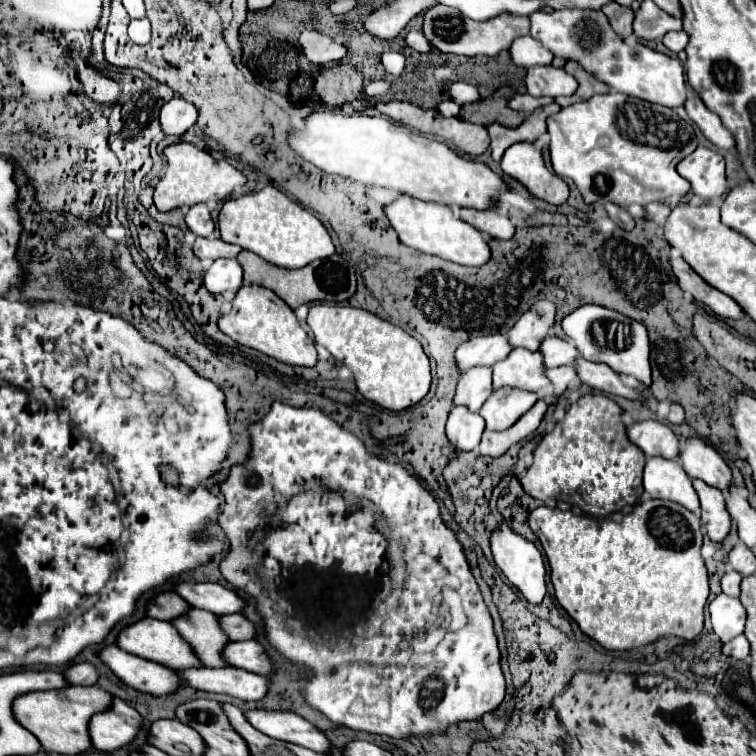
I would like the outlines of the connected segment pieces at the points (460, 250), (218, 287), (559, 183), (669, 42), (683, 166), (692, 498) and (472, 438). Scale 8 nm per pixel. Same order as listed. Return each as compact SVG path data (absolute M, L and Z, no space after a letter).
M400 196L384 210L392 228L398 232L400 242L418 252L432 254L462 266L484 266L490 260L490 246L482 238L482 234L474 226L466 224L462 218L454 216L454 212L448 206L422 202L412 196Z
M218 258L204 276L204 284L210 292L222 294L226 290L236 292L242 286L242 266L236 258Z
M532 142L512 144L504 152L500 168L522 182L540 200L550 204L564 204L568 200L568 184L546 168L542 152Z
M682 30L682 32L670 32L670 34L666 34L666 36L662 38L662 42L664 42L664 46L666 46L668 50L672 50L674 54L678 54L680 50L686 48L688 36L686 36L684 30Z
M698 146L676 166L676 170L682 178L686 178L692 184L692 192L702 200L720 198L728 188L722 154L706 146Z
M648 458L644 468L644 490L650 498L678 502L690 512L698 512L698 494L678 460Z
M452 408L446 424L446 436L456 452L470 452L478 448L484 422L478 414L470 414L464 408Z

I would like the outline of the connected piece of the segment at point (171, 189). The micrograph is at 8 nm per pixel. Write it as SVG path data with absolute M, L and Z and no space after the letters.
M180 142L172 144L164 150L166 160L168 160L168 170L160 178L154 190L154 204L160 212L168 212L172 208L184 208L200 202L210 202L210 200L226 200L236 188L246 184L246 176L236 170L232 164L226 160L214 160L208 152L198 150L192 144Z

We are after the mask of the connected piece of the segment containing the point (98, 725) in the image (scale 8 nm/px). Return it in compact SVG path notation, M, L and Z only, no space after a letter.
M114 698L108 712L96 714L90 720L90 738L92 746L98 752L114 752L130 744L142 728L142 716L128 706L124 700Z

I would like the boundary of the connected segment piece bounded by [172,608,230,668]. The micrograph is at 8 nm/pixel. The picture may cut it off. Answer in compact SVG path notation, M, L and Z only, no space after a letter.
M192 608L190 614L186 614L186 618L178 618L178 622L172 624L186 640L190 640L192 650L200 656L204 666L230 666L224 658L224 648L230 642L230 638L222 630L222 624L216 614Z

